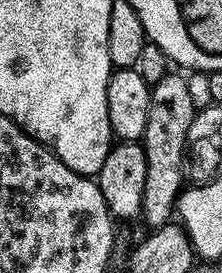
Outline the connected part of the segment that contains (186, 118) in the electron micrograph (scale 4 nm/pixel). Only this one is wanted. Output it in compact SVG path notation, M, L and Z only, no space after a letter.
M169 73L152 86L149 121L145 125L145 133L141 140L145 165L148 166L141 219L147 222L146 226L151 229L163 226L176 214L179 197L185 187L187 134L189 125L193 125L193 117L197 110L189 97L186 78L182 74L175 74L179 73Z

